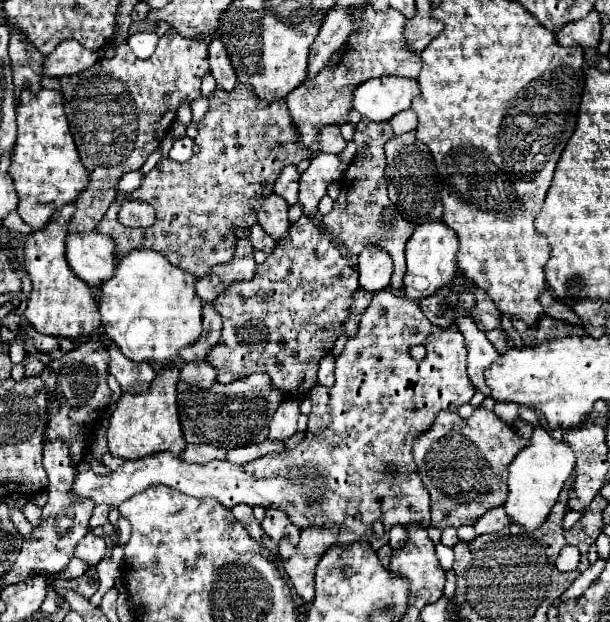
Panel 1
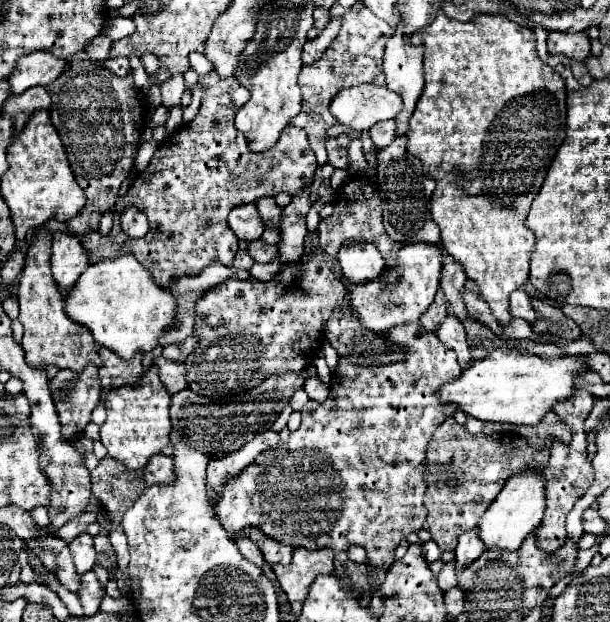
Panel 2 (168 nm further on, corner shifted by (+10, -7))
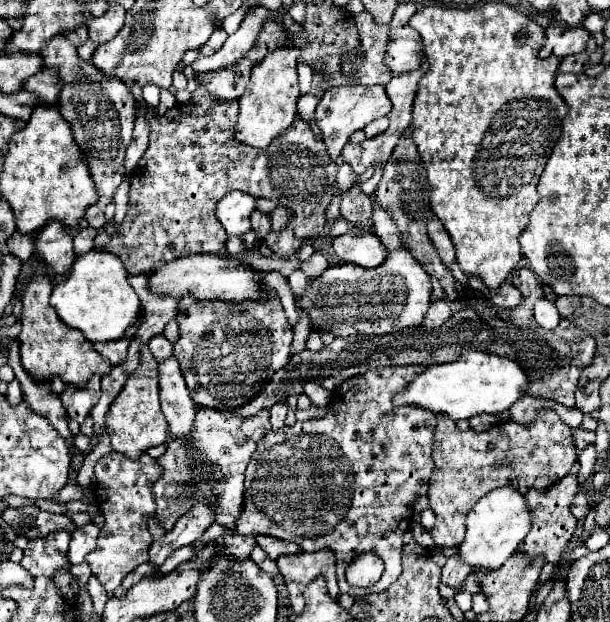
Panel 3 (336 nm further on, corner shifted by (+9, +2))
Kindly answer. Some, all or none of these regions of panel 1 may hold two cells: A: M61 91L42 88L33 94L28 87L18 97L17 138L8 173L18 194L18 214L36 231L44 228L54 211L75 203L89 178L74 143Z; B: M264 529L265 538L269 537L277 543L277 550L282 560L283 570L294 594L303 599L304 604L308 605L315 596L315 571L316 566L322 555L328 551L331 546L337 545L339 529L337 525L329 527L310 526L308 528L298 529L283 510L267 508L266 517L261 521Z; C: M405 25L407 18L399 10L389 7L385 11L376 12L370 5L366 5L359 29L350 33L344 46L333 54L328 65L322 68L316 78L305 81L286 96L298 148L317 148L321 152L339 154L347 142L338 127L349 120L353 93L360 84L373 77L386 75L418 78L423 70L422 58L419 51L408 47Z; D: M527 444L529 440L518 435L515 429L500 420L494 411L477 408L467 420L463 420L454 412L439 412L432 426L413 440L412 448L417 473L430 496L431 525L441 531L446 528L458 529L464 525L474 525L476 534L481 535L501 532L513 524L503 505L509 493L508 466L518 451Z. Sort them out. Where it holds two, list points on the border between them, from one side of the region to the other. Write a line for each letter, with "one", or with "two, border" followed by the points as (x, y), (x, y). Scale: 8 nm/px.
A: one
B: two, border (301, 529), (295, 544), (286, 537), (277, 543)
C: two, border (338, 125), (335, 123), (325, 124), (316, 132), (317, 148)
D: two, border (503, 505), (492, 507), (472, 524)

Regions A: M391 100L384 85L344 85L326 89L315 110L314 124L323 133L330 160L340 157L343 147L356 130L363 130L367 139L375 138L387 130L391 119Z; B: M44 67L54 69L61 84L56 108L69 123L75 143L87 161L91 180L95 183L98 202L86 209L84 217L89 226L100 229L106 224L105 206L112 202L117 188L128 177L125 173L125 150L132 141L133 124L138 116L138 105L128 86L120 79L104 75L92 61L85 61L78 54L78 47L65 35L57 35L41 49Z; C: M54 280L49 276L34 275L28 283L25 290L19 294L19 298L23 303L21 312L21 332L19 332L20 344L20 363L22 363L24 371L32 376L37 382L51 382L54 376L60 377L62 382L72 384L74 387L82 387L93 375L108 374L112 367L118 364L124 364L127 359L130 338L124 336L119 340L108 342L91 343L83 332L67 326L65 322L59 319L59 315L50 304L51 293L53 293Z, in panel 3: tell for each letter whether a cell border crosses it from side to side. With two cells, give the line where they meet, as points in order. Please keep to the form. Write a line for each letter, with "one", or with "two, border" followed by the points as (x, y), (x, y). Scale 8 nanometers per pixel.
A: two, border (390, 116), (373, 119), (362, 129)
B: one
C: two, border (93, 343), (92, 346), (112, 366)

